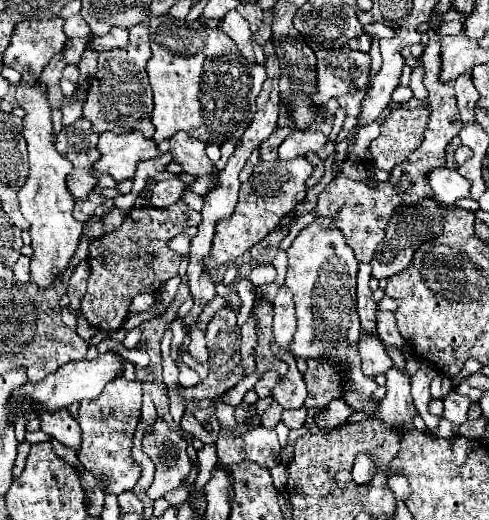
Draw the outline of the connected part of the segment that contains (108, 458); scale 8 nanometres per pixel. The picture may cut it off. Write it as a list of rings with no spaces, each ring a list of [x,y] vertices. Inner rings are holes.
[[[119,376],[106,387],[96,401],[82,401],[78,423],[82,429],[82,447],[76,453],[82,467],[90,473],[94,473],[98,479],[102,475],[110,477],[110,485],[106,487],[106,493],[120,495],[124,491],[130,491],[138,477],[140,467],[132,461],[130,449],[132,449],[132,437],[140,419],[140,405],[142,405],[142,381],[129,381],[124,376]]]

